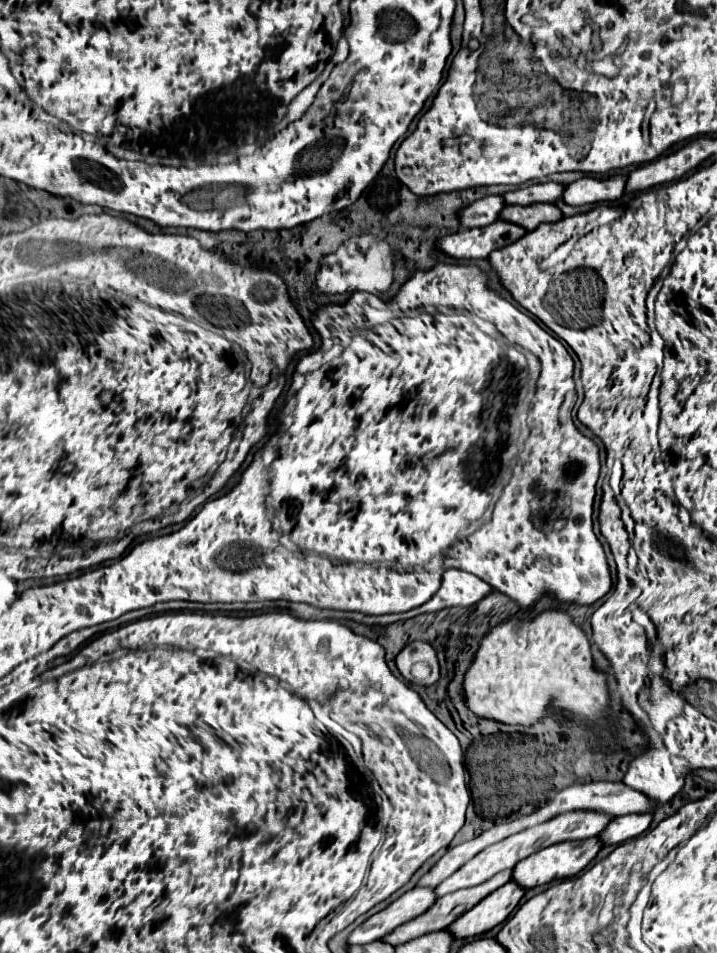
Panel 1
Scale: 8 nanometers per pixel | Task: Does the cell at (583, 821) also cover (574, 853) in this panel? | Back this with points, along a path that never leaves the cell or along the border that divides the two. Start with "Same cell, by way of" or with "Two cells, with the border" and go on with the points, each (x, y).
Two cells, with the border (513, 869), (516, 864), (520, 863), (520, 860), (548, 846), (599, 836)

